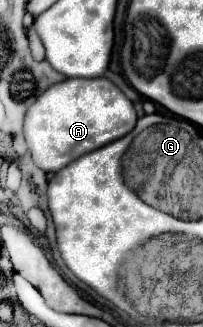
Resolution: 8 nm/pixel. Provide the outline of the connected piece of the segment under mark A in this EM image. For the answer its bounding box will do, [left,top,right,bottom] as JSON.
[24,78,134,172]

